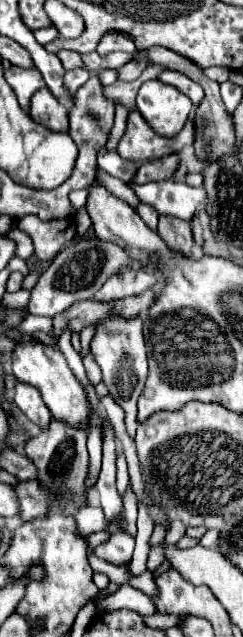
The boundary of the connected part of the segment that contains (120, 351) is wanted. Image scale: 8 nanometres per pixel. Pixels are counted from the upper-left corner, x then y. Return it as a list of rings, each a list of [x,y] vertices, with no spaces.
[[[111,318],[103,320],[91,340],[91,352],[101,366],[103,372],[103,382],[107,384],[111,396],[115,402],[125,410],[125,424],[127,424],[127,434],[133,438],[135,428],[137,428],[137,400],[143,392],[143,384],[147,380],[147,352],[145,352],[145,342],[143,342],[143,330],[141,330],[141,320],[121,320],[121,318]]]

